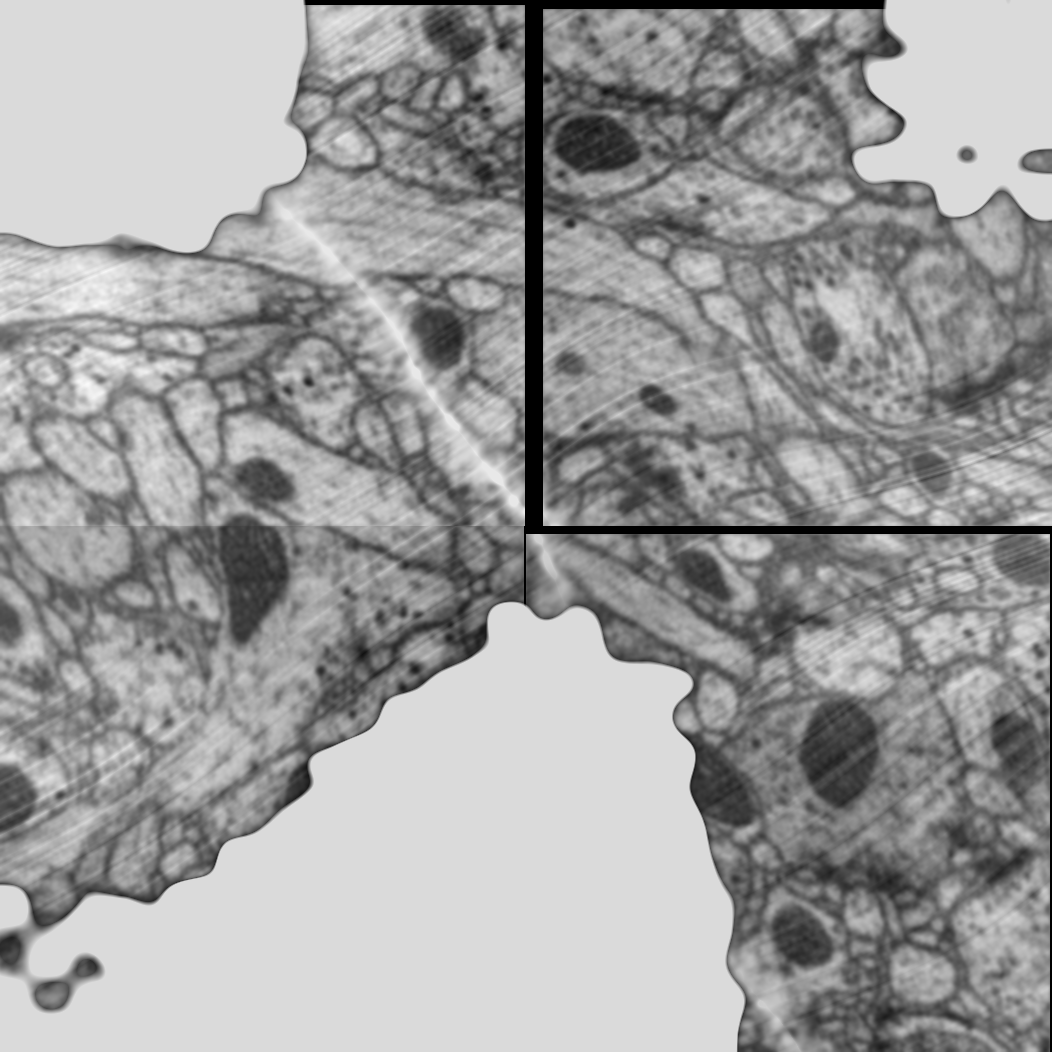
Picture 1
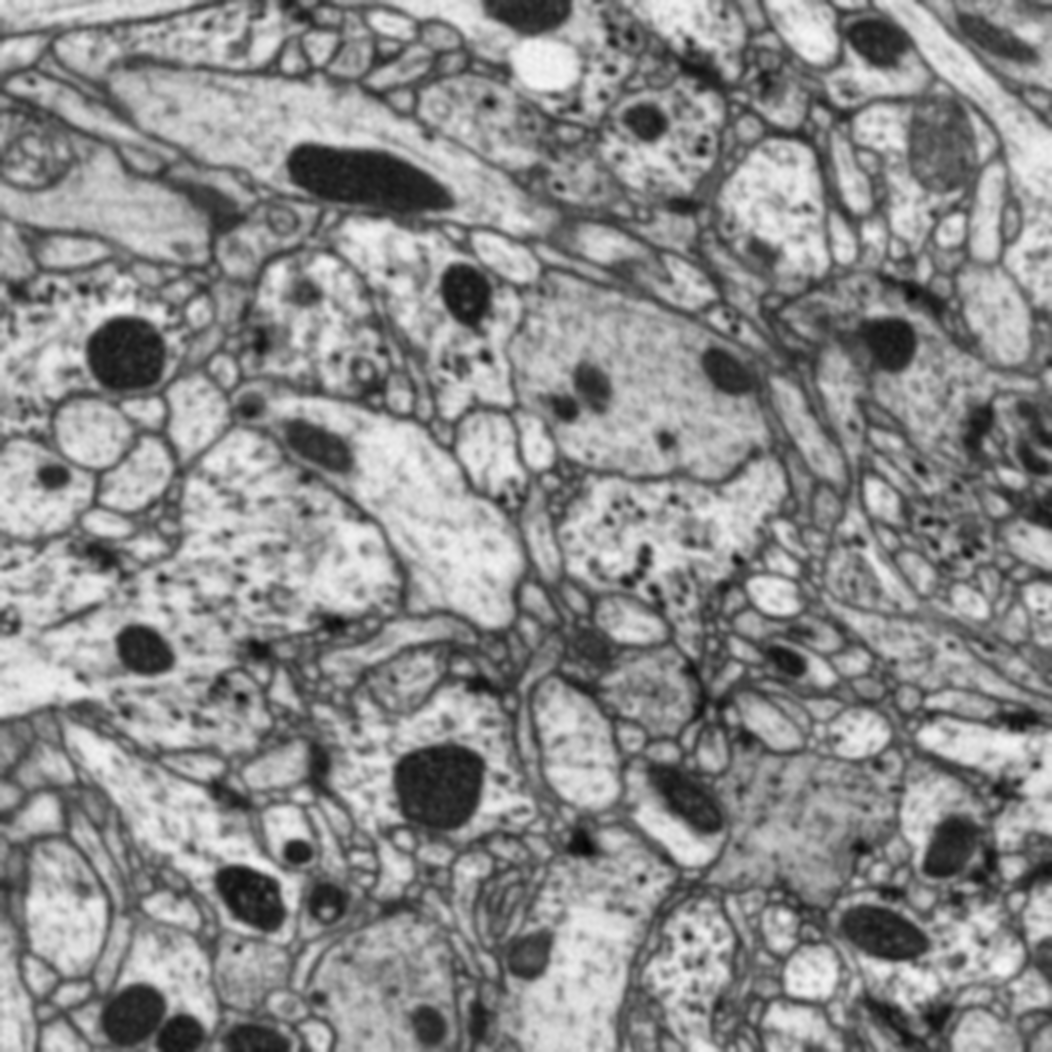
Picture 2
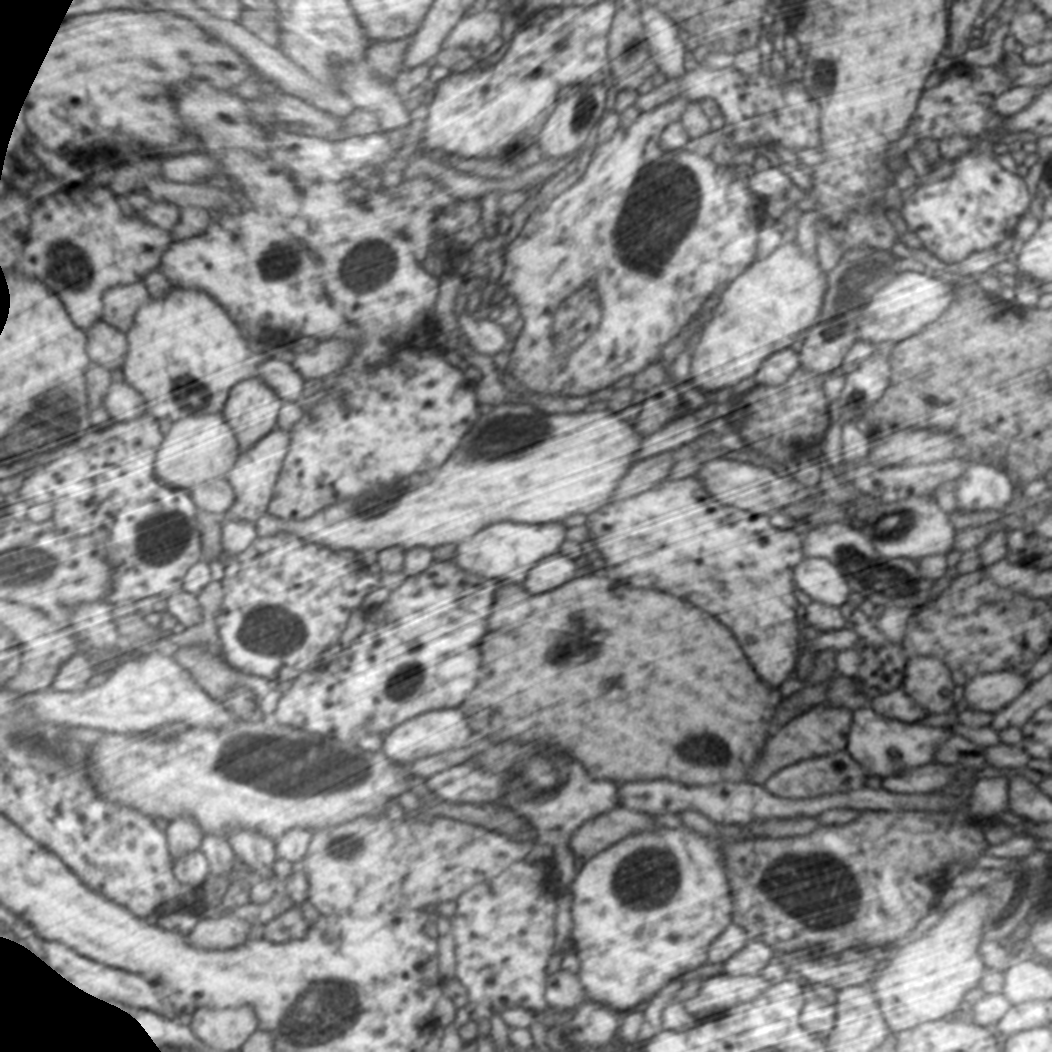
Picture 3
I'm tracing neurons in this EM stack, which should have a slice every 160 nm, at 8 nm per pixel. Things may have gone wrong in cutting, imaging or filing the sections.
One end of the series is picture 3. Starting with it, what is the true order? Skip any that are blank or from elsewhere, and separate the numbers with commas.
3, 2, 1

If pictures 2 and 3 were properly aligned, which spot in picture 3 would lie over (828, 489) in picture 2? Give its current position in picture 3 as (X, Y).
(827, 719)

